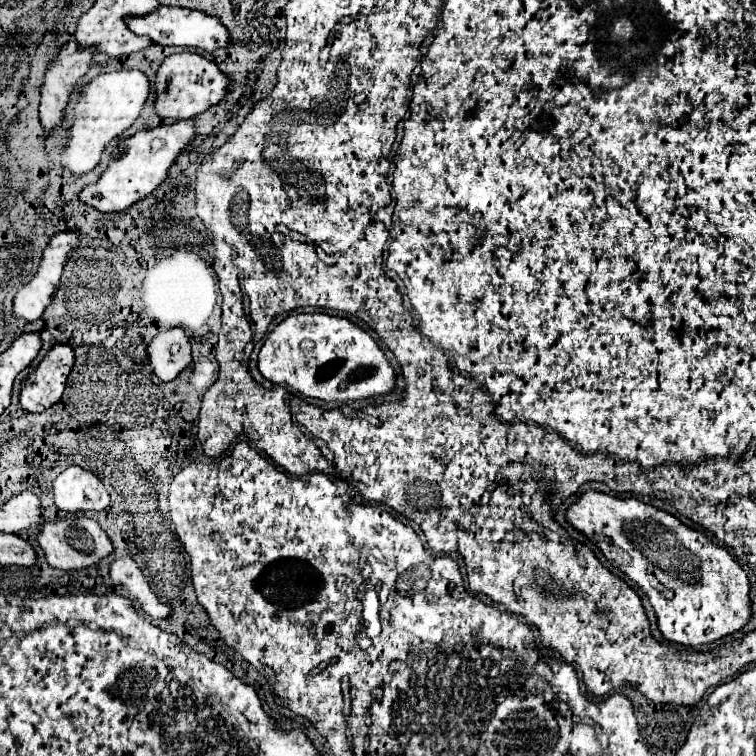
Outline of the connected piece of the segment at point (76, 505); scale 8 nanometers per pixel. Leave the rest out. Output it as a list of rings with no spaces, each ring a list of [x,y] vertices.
[[[69,466],[53,482],[55,504],[65,512],[99,512],[109,506],[109,492],[99,478],[79,466]]]

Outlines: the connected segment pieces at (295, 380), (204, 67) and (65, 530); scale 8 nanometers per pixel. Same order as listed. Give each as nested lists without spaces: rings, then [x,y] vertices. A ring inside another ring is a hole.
[[[325,312],[315,314],[289,314],[273,332],[259,352],[259,372],[273,384],[289,386],[303,394],[305,398],[319,398],[325,402],[351,402],[367,400],[379,394],[389,394],[395,388],[395,370],[385,358],[381,346],[357,324],[341,316],[329,316]]]
[[[193,52],[171,54],[157,70],[155,110],[161,118],[171,118],[171,120],[193,118],[197,114],[203,114],[213,104],[219,104],[229,92],[229,86],[231,86],[231,80],[219,70],[215,62],[209,62]]]
[[[69,516],[65,520],[55,520],[55,522],[43,524],[37,540],[45,552],[47,562],[53,568],[61,568],[61,570],[81,570],[81,568],[95,566],[115,550],[113,542],[107,538],[105,530],[95,520],[85,518],[85,516]]]

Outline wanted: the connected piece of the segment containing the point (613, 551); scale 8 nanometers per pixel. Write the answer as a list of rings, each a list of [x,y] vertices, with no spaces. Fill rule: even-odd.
[[[587,490],[577,502],[567,508],[565,518],[575,530],[589,536],[589,540],[615,568],[619,568],[627,578],[639,584],[639,588],[651,600],[661,634],[669,642],[677,642],[683,646],[709,644],[739,632],[751,620],[751,582],[747,572],[739,566],[739,562],[733,560],[733,556],[725,548],[713,544],[703,532],[685,526],[669,512],[635,498],[613,498],[599,490]]]

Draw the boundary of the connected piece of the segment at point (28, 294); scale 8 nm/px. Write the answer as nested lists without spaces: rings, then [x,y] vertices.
[[[61,232],[51,240],[51,244],[43,252],[37,276],[29,284],[25,284],[13,300],[15,316],[21,316],[31,322],[41,318],[45,308],[51,304],[55,290],[59,288],[65,262],[79,246],[81,238],[75,232]]]

